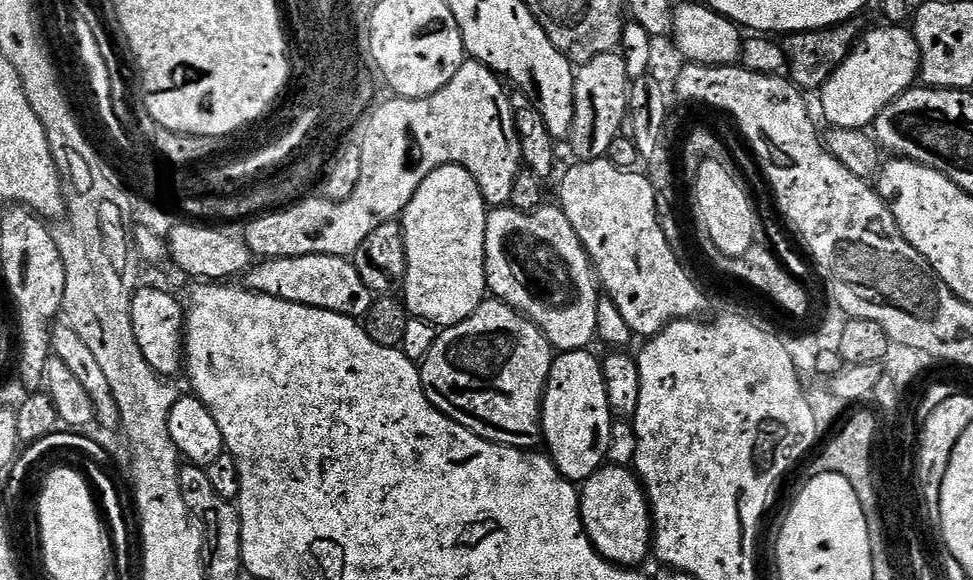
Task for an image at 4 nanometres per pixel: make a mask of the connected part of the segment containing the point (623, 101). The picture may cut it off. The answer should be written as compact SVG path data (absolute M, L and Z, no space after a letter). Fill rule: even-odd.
M619 51L598 54L575 69L574 122L570 145L577 161L598 160L609 155L612 143L621 135L620 128L629 115L630 79L626 62Z

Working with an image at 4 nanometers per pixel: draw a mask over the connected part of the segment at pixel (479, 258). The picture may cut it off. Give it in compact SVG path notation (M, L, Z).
M457 164L434 170L418 186L402 213L408 263L402 303L415 319L435 324L440 330L453 328L484 303L488 292L484 251L489 211L476 179Z

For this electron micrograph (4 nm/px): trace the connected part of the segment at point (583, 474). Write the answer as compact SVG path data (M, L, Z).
M588 350L562 352L553 359L552 369L544 387L544 405L540 408L540 427L543 443L545 445L548 443L547 455L552 457L560 473L577 486L583 485L594 473L605 467L614 423L608 405L601 361L595 360L590 353Z

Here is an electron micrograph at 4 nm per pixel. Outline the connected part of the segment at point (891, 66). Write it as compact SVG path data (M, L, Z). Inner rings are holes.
M904 26L883 27L866 33L860 41L857 39L851 54L819 89L820 108L831 127L867 129L875 125L878 114L917 83L920 51L915 35Z

